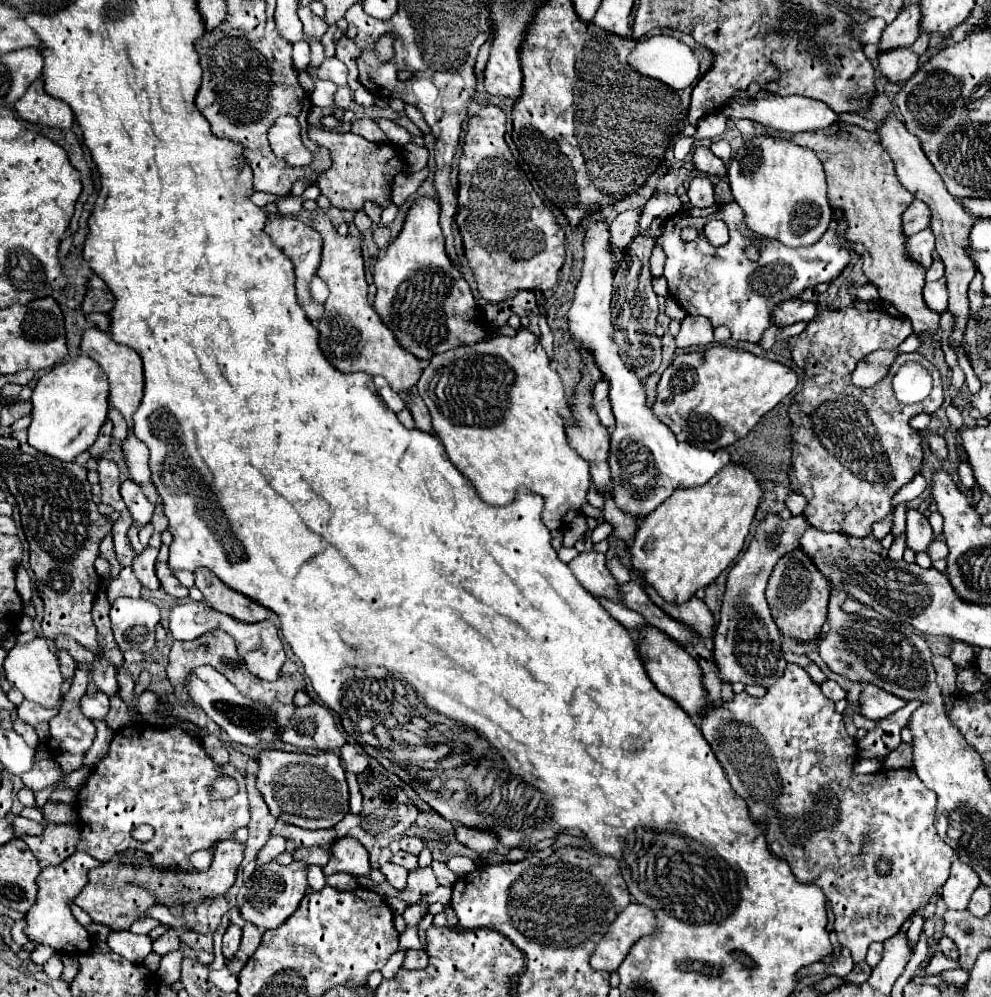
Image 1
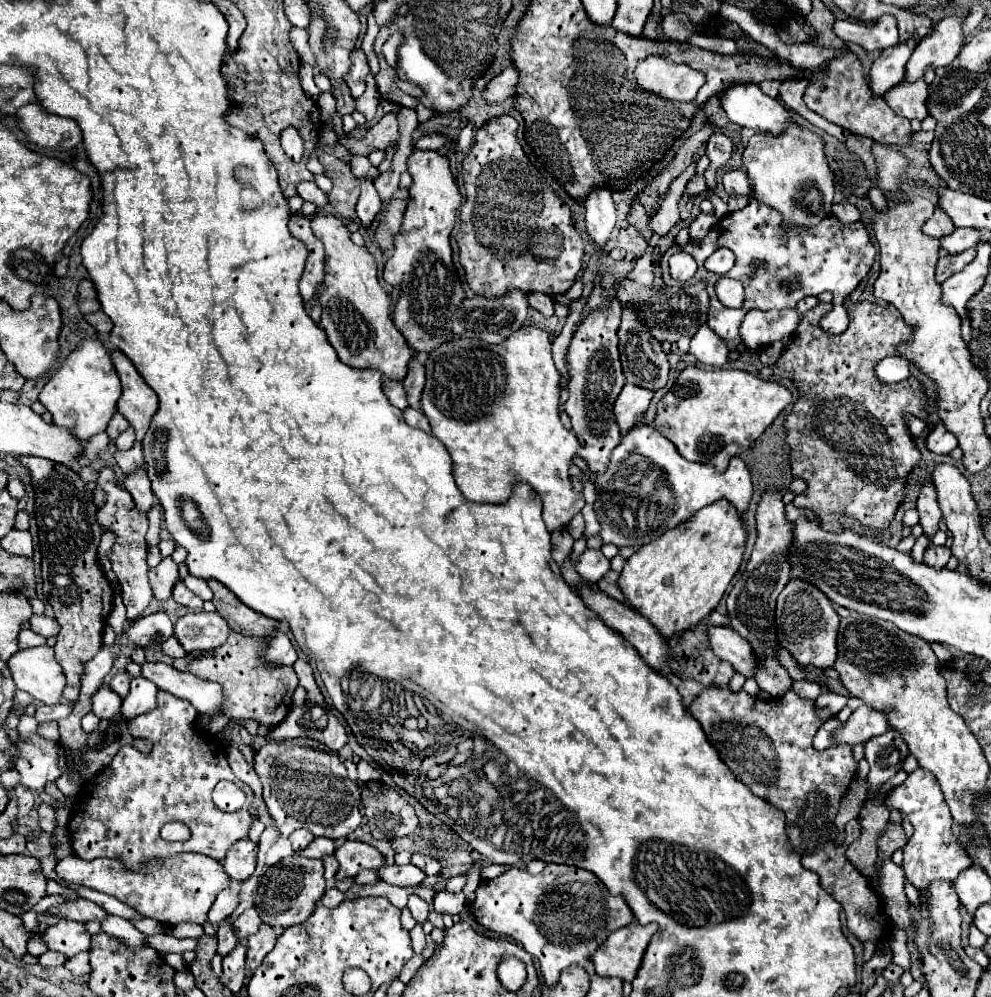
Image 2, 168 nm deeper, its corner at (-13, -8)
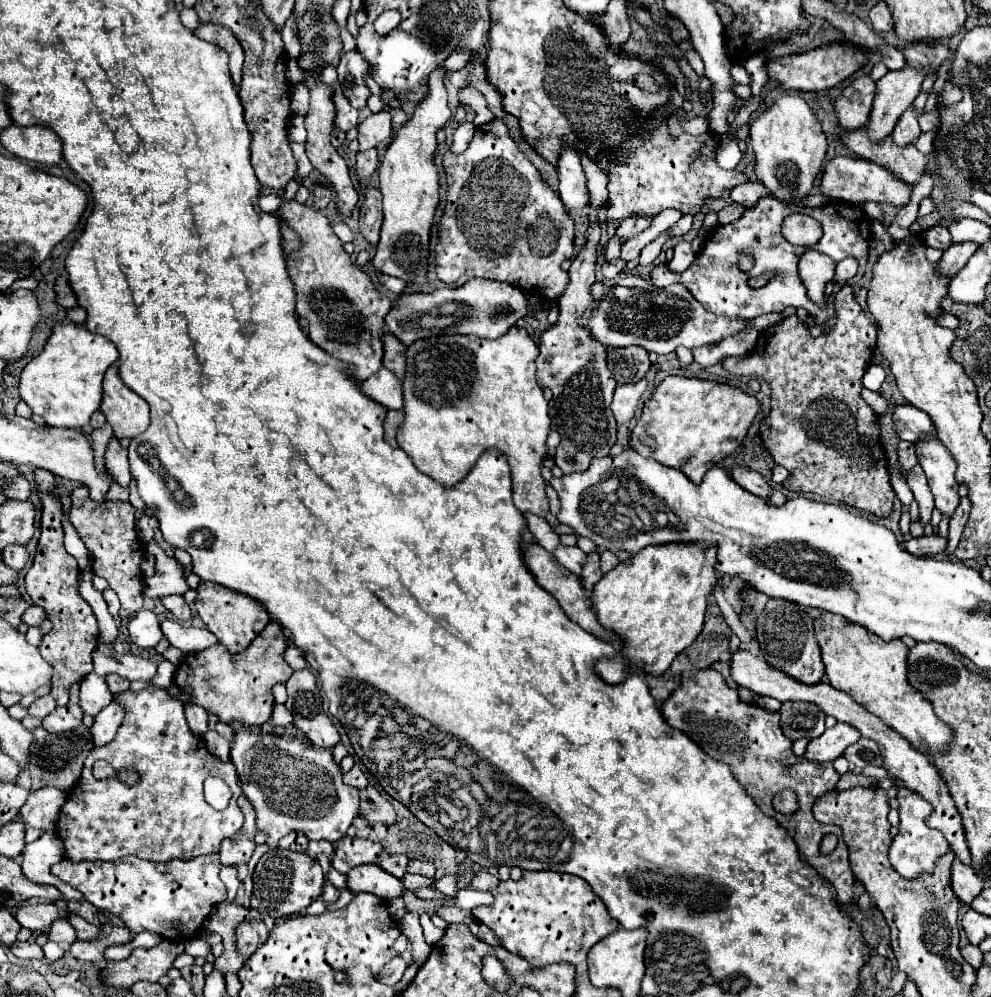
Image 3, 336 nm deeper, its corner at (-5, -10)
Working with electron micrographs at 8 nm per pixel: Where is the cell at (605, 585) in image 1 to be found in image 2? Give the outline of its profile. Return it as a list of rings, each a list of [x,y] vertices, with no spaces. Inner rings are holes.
[[[586,549],[576,561],[578,575],[588,583],[596,583],[598,579],[602,579],[608,569],[610,561],[602,555],[600,549]]]

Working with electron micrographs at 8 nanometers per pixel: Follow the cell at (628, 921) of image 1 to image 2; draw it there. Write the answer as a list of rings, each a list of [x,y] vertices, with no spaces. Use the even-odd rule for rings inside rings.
[[[630,925],[610,933],[610,937],[594,953],[594,967],[600,977],[618,977],[622,981],[634,981],[642,965],[644,951],[658,931],[658,925]]]

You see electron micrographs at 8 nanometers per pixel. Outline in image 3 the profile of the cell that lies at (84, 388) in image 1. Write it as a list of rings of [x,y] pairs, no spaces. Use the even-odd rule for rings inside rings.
[[[58,323],[44,347],[20,375],[20,395],[46,425],[82,429],[102,403],[102,379],[106,369],[118,359],[116,347],[102,335],[90,333],[84,325]]]

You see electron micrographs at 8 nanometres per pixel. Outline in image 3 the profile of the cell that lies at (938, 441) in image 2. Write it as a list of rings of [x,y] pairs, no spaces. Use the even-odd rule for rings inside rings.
[[[912,405],[894,407],[894,425],[902,441],[918,443],[918,439],[936,439],[936,427],[930,415]]]

